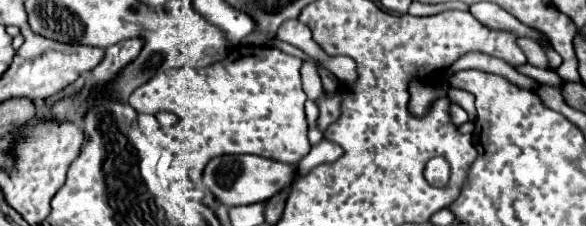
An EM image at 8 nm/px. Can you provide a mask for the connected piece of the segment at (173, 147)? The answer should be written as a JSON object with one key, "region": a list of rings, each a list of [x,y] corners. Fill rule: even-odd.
{"region":[[[236,46],[222,62],[210,64],[204,70],[190,72],[188,68],[182,68],[154,76],[148,84],[144,84],[144,88],[132,94],[130,106],[138,108],[138,112],[156,114],[160,110],[170,110],[178,116],[174,126],[160,128],[160,132],[156,132],[156,140],[166,150],[170,150],[174,158],[180,158],[180,162],[188,168],[188,176],[194,184],[200,184],[200,172],[208,160],[220,154],[258,154],[286,164],[296,164],[311,148],[304,112],[306,96],[298,84],[301,83],[300,69],[296,69],[301,68],[302,64],[302,59],[288,56],[278,48]]]}

